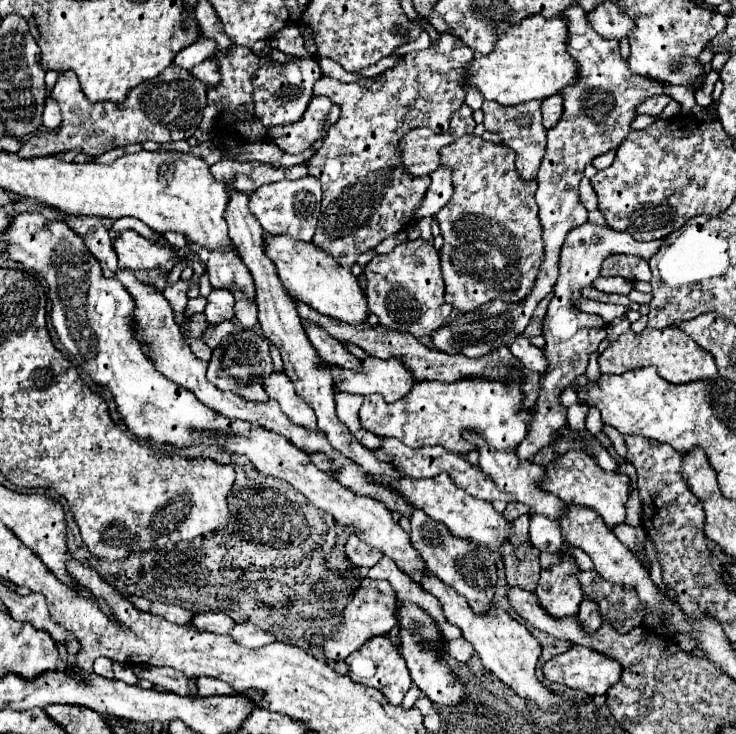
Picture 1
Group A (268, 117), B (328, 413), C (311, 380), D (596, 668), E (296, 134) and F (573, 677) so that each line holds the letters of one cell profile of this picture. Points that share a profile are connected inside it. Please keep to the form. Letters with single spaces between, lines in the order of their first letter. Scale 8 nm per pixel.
A
B C
D F
E

